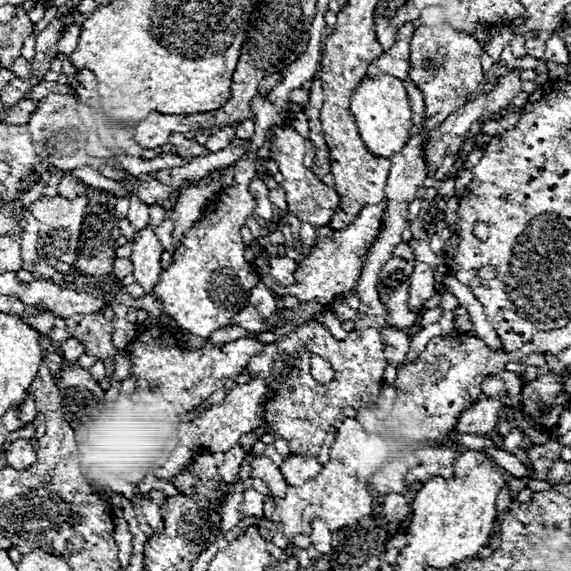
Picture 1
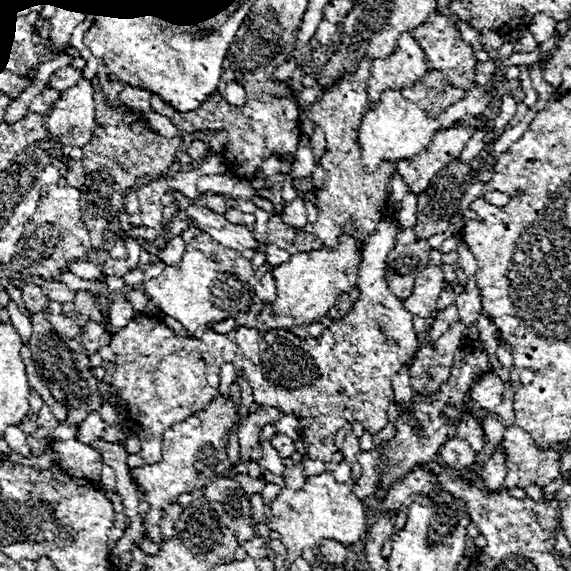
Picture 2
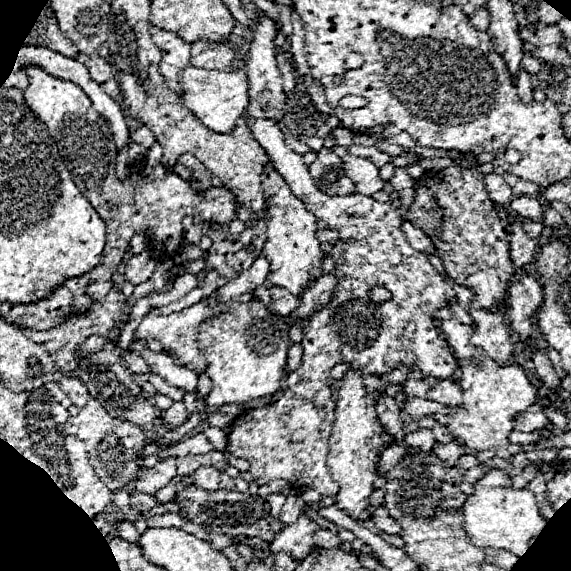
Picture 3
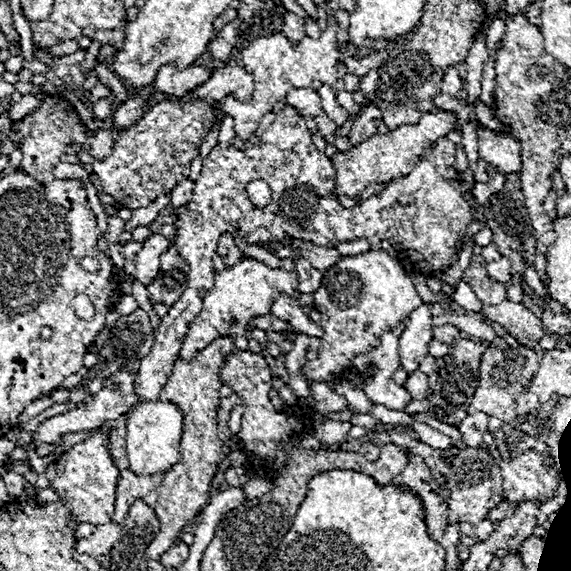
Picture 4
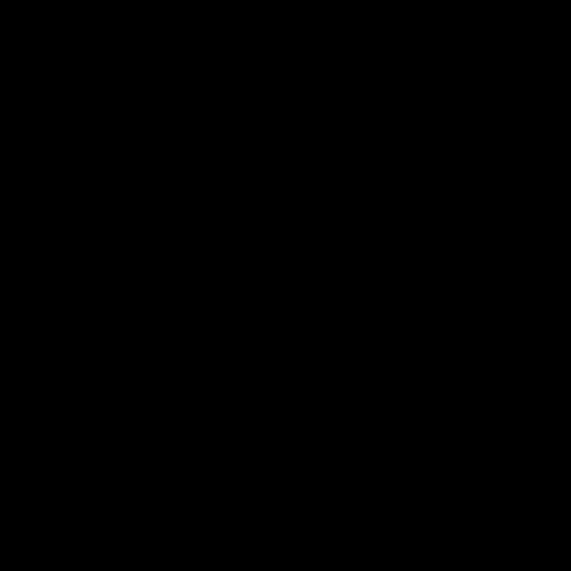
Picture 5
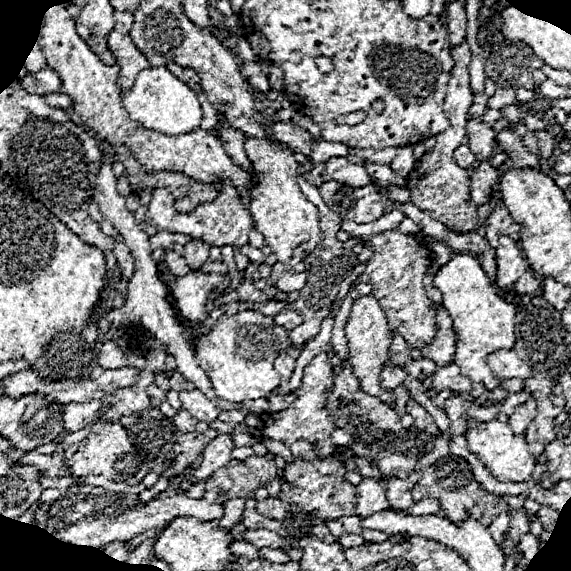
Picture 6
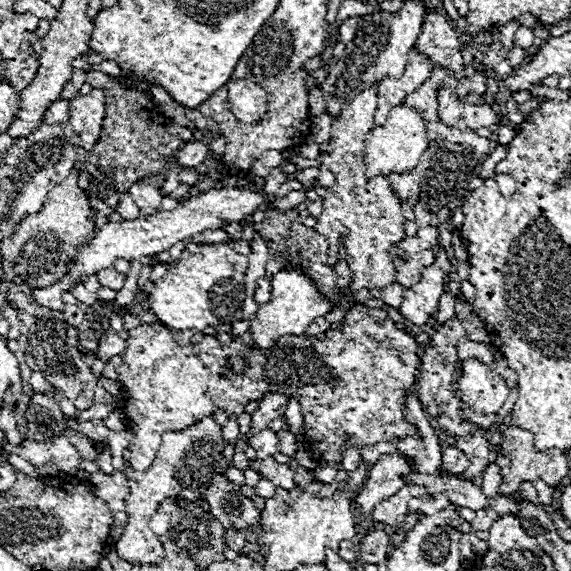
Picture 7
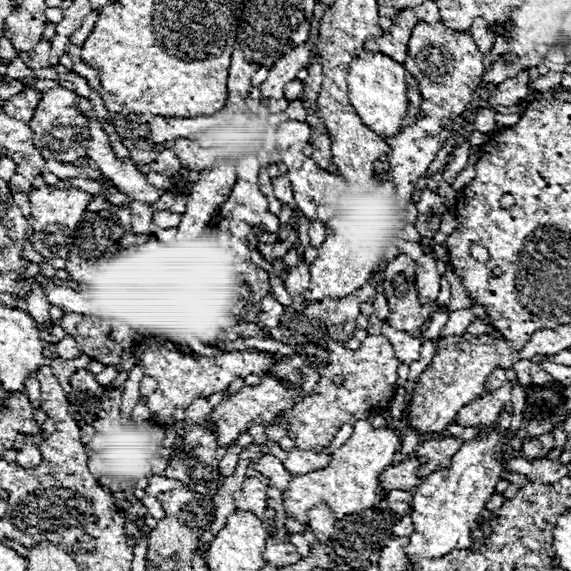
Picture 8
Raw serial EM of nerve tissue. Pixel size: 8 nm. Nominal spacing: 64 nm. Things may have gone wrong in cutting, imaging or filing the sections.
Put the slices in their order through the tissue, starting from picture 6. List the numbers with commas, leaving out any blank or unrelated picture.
6, 8, 1, 4, 3, 2, 7

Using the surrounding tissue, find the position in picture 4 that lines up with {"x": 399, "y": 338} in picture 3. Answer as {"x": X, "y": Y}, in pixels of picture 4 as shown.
{"x": 288, "y": 163}

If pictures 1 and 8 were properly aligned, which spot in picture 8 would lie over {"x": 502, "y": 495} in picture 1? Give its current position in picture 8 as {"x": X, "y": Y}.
{"x": 494, "y": 489}

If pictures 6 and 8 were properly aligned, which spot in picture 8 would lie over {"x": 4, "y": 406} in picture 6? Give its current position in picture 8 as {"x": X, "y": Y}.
{"x": 54, "y": 98}

